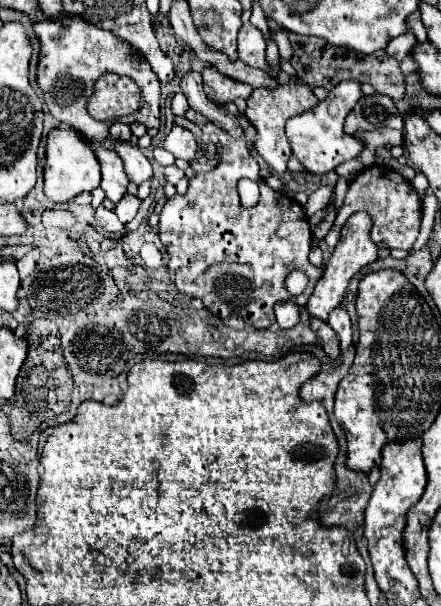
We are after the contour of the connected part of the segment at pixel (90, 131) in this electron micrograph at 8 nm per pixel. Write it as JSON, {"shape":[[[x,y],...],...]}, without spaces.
{"shape":[[[63,16],[61,20],[49,20],[49,18],[39,20],[33,24],[33,32],[41,42],[39,64],[37,64],[37,86],[45,96],[49,112],[59,122],[69,124],[87,142],[103,142],[105,138],[109,138],[109,126],[105,122],[93,120],[87,114],[85,104],[93,94],[93,82],[103,72],[117,72],[123,76],[131,76],[143,92],[139,122],[143,122],[147,128],[159,126],[159,86],[161,84],[157,74],[151,70],[149,62],[137,48],[129,46],[113,32],[101,30],[77,16]]]}

